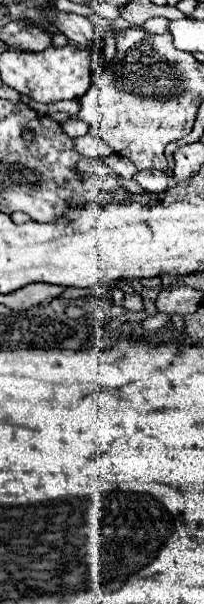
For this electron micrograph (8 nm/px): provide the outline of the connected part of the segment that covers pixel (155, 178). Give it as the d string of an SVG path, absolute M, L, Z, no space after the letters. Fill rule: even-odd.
M147 169L147 171L137 171L135 181L149 193L161 193L169 187L169 175L159 171L159 169Z

